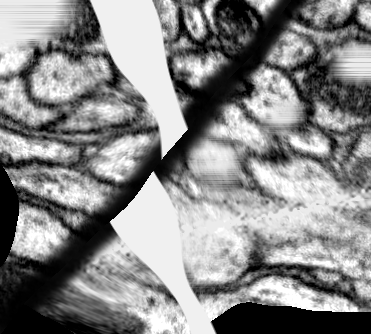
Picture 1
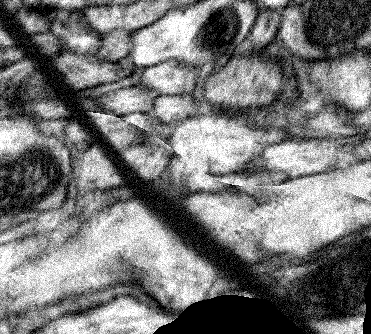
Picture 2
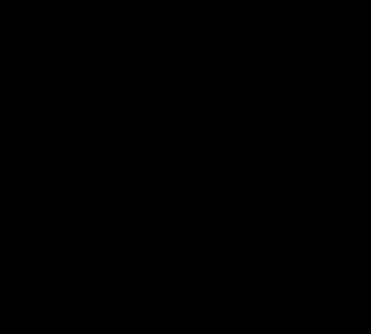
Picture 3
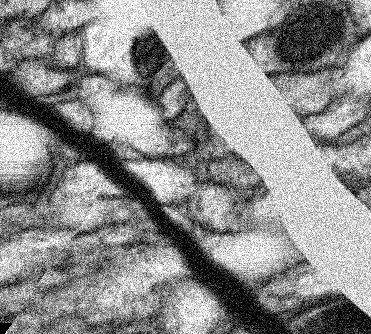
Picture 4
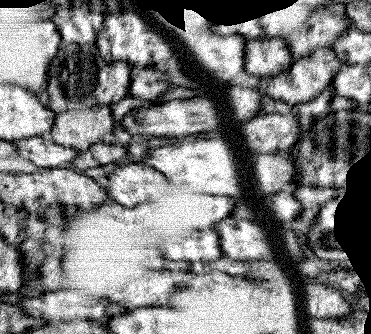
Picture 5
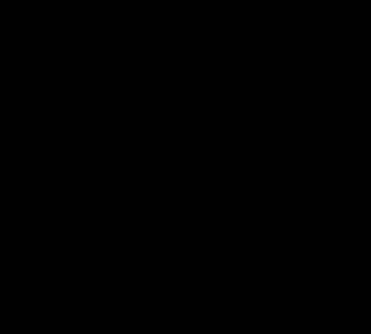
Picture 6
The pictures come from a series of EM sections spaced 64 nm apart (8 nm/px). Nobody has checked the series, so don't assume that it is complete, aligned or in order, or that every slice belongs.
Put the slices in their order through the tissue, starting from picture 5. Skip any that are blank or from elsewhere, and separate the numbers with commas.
5, 4, 1, 2

